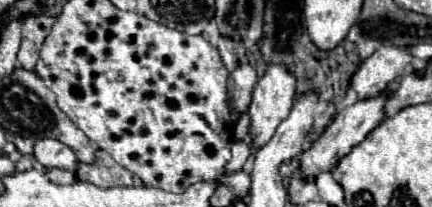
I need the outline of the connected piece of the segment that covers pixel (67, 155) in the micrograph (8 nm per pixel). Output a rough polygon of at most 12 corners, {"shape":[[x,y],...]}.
{"shape":[[58,139],[36,141],[34,157],[46,169],[74,171],[78,159]]}

